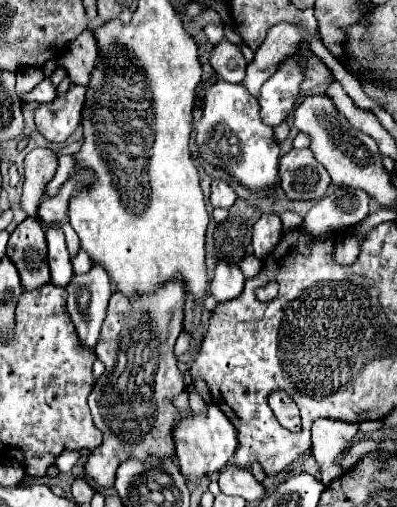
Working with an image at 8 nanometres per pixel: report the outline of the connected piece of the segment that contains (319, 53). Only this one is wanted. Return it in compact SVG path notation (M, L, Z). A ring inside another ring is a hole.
M281 22L281 24L275 24L275 26L267 32L265 42L263 42L263 44L259 46L259 50L255 52L255 60L253 60L253 62L249 64L249 68L247 68L247 80L243 80L243 86L245 86L251 94L257 96L257 94L259 94L259 88L263 86L263 82L265 82L267 78L271 78L271 76L277 72L277 68L283 64L283 60L291 58L291 56L297 52L299 44L303 44L303 42L307 42L309 48L315 52L315 56L317 56L321 62L325 62L331 70L337 68L337 60L335 60L335 56L331 56L331 52L325 48L325 44L323 44L319 32L307 34L307 32L305 32L303 28L299 28L297 24Z

